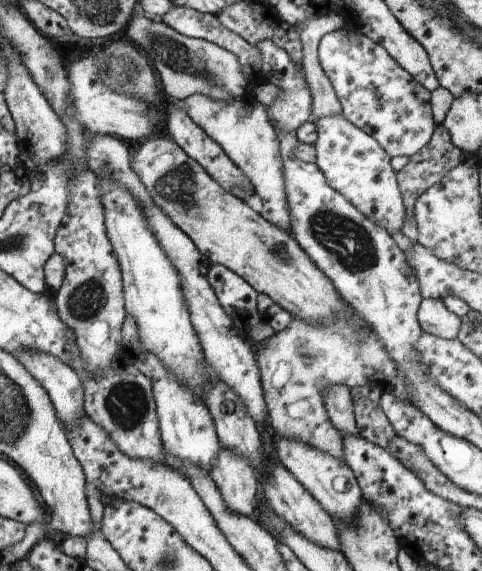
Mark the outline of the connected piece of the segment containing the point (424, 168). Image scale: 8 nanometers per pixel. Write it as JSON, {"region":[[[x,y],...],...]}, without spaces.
{"region":[[[437,125],[434,129],[432,138],[430,142],[423,146],[418,152],[409,156],[409,161],[402,170],[396,173],[398,186],[403,198],[403,203],[406,209],[406,216],[404,219],[404,224],[402,225],[401,232],[404,233],[414,244],[417,242],[418,229],[417,222],[415,219],[415,202],[417,198],[428,190],[433,184],[436,184],[439,180],[442,180],[446,173],[454,168],[457,164],[461,163],[463,156],[462,150],[458,147],[453,146],[450,134],[446,130],[446,127],[442,125]]]}

